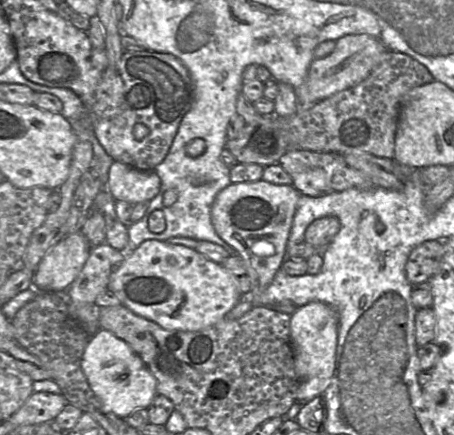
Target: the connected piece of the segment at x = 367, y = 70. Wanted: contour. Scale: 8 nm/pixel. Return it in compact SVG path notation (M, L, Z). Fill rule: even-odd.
M367 34L346 35L338 39L330 55L311 62L306 82L295 90L297 110L310 108L318 101L362 82L380 62L385 51L379 40Z

